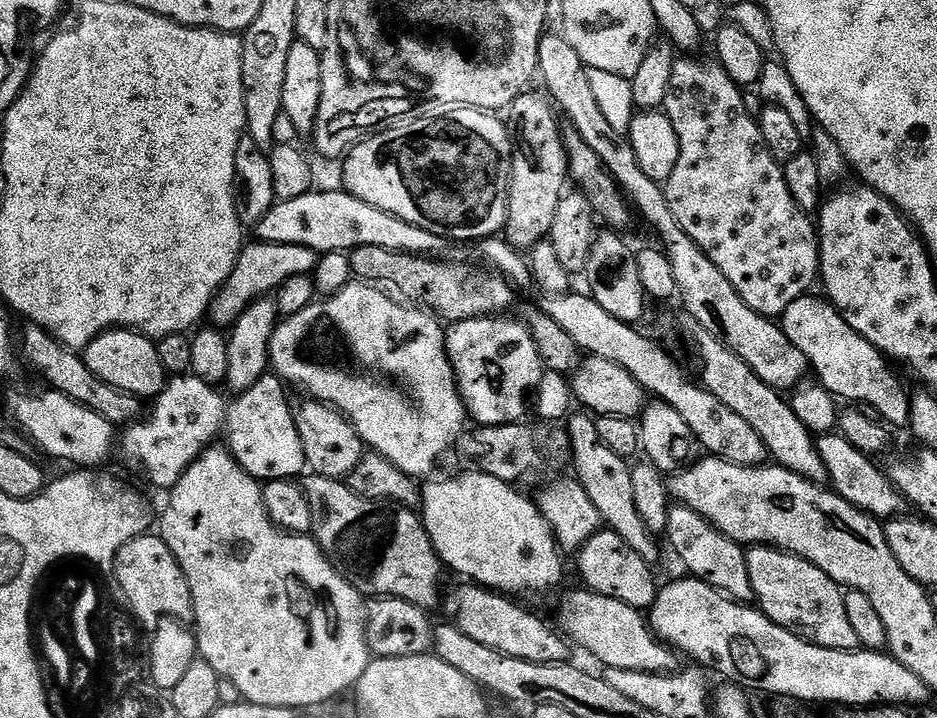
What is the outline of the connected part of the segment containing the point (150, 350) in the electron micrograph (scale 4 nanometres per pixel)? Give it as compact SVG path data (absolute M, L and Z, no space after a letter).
M127 328L103 332L83 349L82 355L86 366L90 366L90 370L102 378L102 382L110 382L110 386L129 392L131 396L155 398L164 389L166 373L158 358L156 344L141 332Z

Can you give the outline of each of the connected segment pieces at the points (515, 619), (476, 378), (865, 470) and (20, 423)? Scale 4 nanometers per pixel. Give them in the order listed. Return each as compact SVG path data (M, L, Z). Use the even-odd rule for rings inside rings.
M460 582L460 585L457 586L456 589L453 590L452 593L447 593L446 596L446 604L448 600L448 612L451 619L454 621L457 628L460 628L466 634L470 634L470 638L474 638L476 642L482 642L482 646L490 646L495 652L501 652L504 656L513 656L516 660L530 660L532 662L538 662L539 664L545 664L546 662L552 662L554 660L559 660L561 662L567 661L569 659L568 656L568 648L570 649L570 644L567 639L555 627L551 628L550 625L547 624L544 620L539 620L538 617L535 616L532 612L527 612L526 609L523 608L520 604L515 604L515 599L509 598L507 595L501 594L491 588L485 588L475 582Z
M483 316L477 320L462 320L453 323L451 327L447 329L446 339L448 342L448 357L452 363L452 374L456 382L457 388L460 390L460 396L464 399L464 406L469 417L472 416L476 419L475 423L480 426L487 426L493 428L499 424L518 424L525 419L524 415L527 414L528 408L530 412L530 405L533 403L534 397L539 390L539 384L543 380L543 376L546 371L546 361L543 356L541 356L540 351L534 338L532 337L532 332L528 328L528 325L521 322L519 319L508 320L512 318L493 318L491 316Z
M824 434L816 440L816 449L828 471L828 480L833 492L838 493L846 502L850 502L858 510L875 516L881 522L887 522L903 513L906 508L904 495L900 493L891 480L888 479L885 469L875 464L873 457L867 452L860 452L846 437L839 434Z
M12 392L8 396L7 415L37 449L56 460L69 460L72 466L104 466L114 452L114 426L86 406L61 392Z

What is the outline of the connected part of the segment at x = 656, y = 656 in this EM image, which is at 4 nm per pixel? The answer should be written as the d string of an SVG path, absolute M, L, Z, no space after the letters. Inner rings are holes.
M577 586L560 600L560 624L563 635L575 647L577 644L585 648L608 668L644 672L640 674L672 674L681 667L677 649L653 632L649 617L641 609L626 606L626 602L618 602L618 598L606 598L606 594Z

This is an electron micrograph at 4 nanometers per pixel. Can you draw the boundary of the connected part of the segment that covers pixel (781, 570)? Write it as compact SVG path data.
M758 544L746 551L746 570L750 570L755 603L771 620L795 629L822 648L837 648L846 652L857 647L854 626L850 626L850 618L846 615L844 592L818 566L793 552Z

